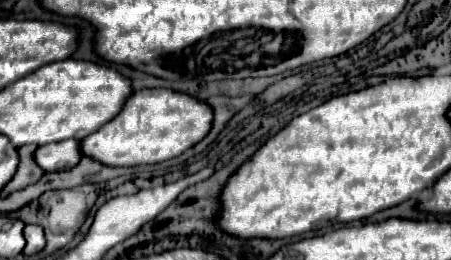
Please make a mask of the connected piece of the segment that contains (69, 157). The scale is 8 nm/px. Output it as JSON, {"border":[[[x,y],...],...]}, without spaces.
{"border":[[[78,140],[56,142],[50,146],[38,146],[34,152],[34,162],[44,172],[56,172],[56,170],[66,170],[70,166],[76,166],[76,162],[80,162]]]}

